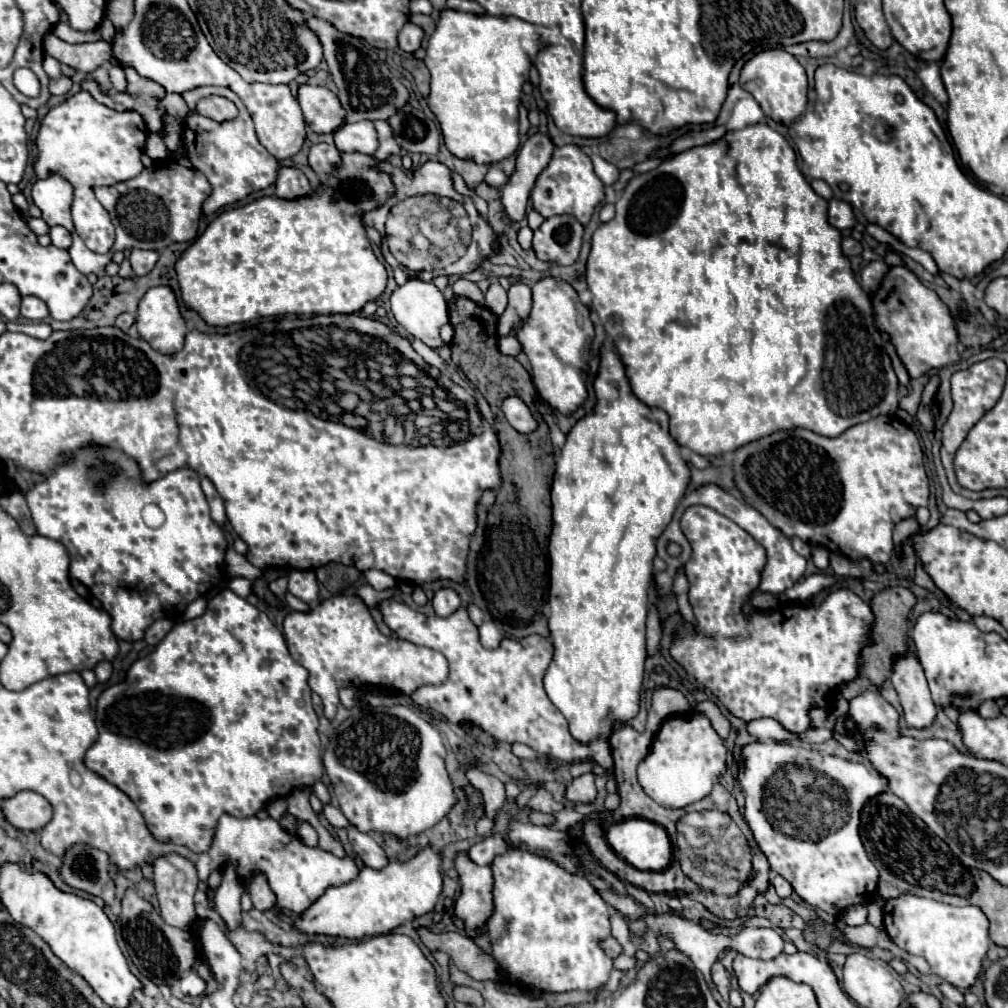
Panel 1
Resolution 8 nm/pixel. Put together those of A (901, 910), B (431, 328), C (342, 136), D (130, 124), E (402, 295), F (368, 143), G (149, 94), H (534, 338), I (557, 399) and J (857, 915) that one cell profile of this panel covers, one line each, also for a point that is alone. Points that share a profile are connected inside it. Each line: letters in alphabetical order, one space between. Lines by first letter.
A
B E
C F
D
G
H I
J

